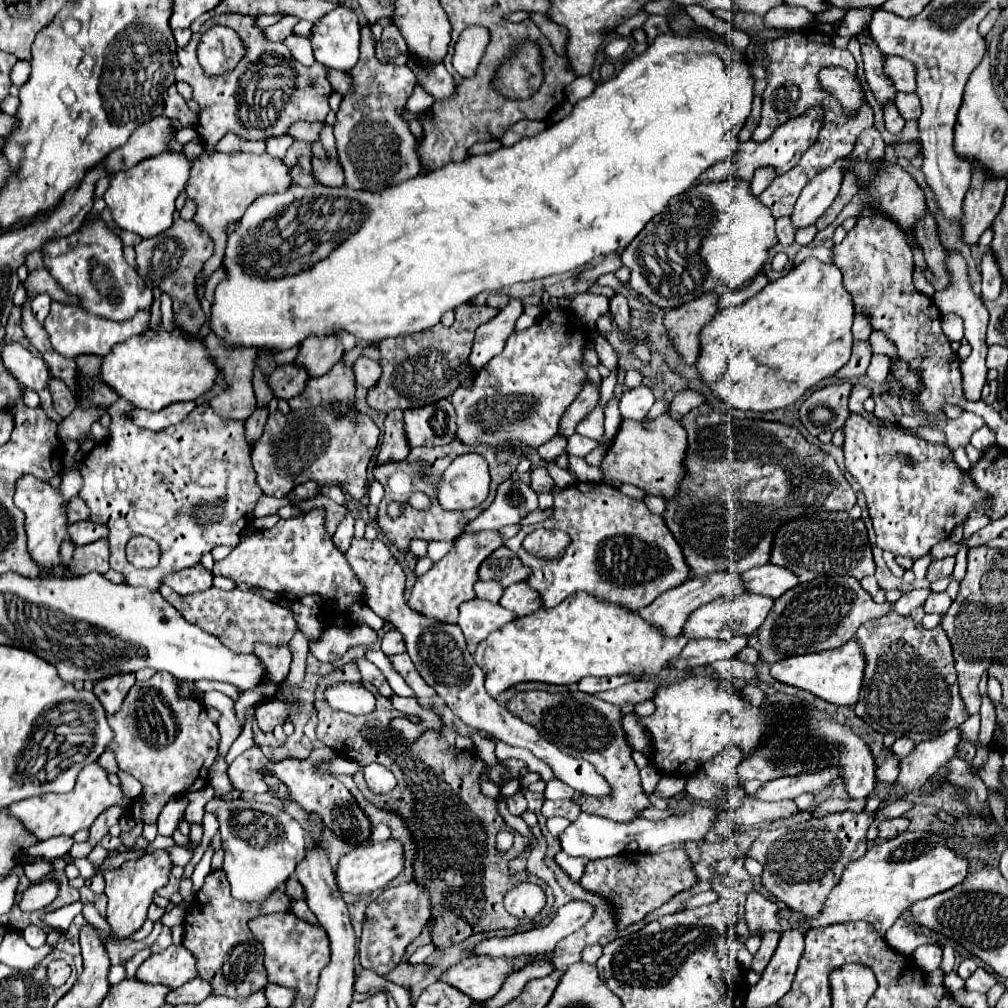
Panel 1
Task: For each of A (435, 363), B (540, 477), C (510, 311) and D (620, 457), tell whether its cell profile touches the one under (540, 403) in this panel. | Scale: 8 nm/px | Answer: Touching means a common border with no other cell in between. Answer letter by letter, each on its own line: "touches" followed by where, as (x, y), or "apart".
A: touches (455, 390)
B: apart
C: touches (496, 354)
D: apart

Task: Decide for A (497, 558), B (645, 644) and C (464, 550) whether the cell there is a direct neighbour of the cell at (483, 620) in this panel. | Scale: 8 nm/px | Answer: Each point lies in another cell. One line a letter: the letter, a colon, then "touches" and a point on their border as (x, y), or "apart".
A: apart
B: touches (497, 629)
C: touches (458, 608)

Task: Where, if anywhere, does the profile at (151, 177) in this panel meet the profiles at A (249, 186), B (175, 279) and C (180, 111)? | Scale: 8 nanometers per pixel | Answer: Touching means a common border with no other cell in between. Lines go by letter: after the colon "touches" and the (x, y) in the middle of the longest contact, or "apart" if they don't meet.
A: touches (188, 178)
B: touches (160, 234)
C: apart

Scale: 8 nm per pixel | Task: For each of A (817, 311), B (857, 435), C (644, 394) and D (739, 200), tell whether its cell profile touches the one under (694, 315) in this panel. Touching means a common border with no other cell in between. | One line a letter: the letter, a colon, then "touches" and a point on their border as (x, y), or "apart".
A: touches (699, 337)
B: apart
C: apart
D: touches (688, 302)

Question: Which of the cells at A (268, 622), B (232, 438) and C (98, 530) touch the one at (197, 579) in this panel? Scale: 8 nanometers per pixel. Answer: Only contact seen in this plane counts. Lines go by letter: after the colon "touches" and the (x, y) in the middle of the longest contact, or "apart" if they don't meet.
A: touches (184, 594)
B: touches (178, 571)
C: apart

